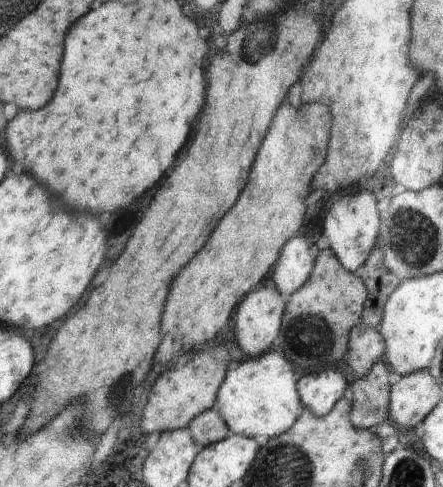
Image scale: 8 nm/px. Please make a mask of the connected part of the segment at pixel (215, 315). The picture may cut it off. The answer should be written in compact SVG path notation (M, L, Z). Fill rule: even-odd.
M299 82L291 88L290 103L295 108L289 102L279 108L279 116L271 124L271 136L265 136L251 164L247 192L217 222L207 244L171 280L175 292L171 292L171 304L167 304L165 334L183 336L187 344L211 340L227 324L229 314L245 294L253 292L269 274L283 244L301 228L307 210L305 198L309 196L315 172L323 164L331 128L329 106L301 104L301 92Z

